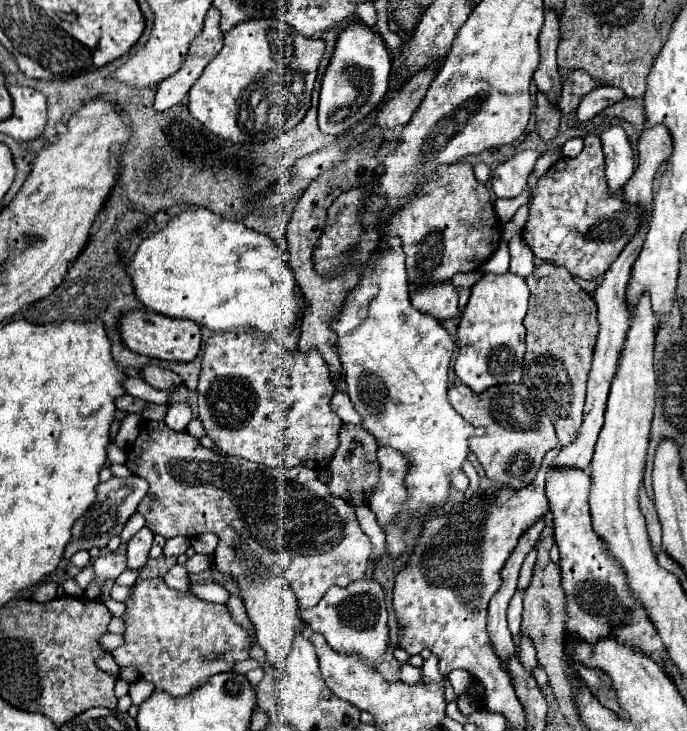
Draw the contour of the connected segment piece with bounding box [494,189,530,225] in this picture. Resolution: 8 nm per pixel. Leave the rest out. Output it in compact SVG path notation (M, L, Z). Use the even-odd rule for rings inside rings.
M526 189L522 195L518 195L518 197L514 197L514 199L496 199L494 211L496 211L498 221L500 221L502 225L508 223L508 221L512 219L512 215L516 213L516 209L528 201L528 195L530 195L530 189Z

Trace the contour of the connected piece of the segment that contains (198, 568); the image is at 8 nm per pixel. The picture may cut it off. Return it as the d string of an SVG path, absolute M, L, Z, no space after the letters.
M196 553L196 555L192 555L192 557L188 559L186 569L188 569L188 573L202 573L202 571L210 569L212 561L214 561L214 557L212 557L212 555L206 555L206 553Z

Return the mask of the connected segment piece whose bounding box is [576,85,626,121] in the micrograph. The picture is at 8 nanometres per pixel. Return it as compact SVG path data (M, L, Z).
M608 85L598 87L592 93L582 97L582 103L580 103L578 111L576 111L576 119L578 121L588 121L594 115L598 115L600 111L604 111L606 107L622 101L624 97L626 97L624 91L620 91L618 87L608 87Z

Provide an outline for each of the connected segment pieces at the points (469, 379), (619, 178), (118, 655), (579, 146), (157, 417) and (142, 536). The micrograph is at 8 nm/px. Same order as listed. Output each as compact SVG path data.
M486 273L476 287L472 287L470 301L458 323L460 353L454 365L456 377L468 385L476 395L494 385L520 383L526 351L526 329L522 325L528 311L528 285L524 277L506 273Z
M620 125L600 133L602 151L606 157L606 179L610 193L616 195L634 173L634 153Z
M164 579L134 583L124 605L124 645L114 649L112 657L122 667L132 665L138 677L150 681L156 691L166 691L174 697L186 695L212 675L232 671L238 661L248 659L252 639L234 621L226 605L208 603L192 593L172 589Z
M572 137L564 143L562 147L563 157L576 157L583 149L584 139L582 137Z
M150 403L150 405L142 411L144 421L162 421L164 415L166 415L166 405L154 405L154 403Z
M142 527L130 541L128 541L128 569L142 569L148 561L148 553L152 547L154 533L148 531L148 527Z

